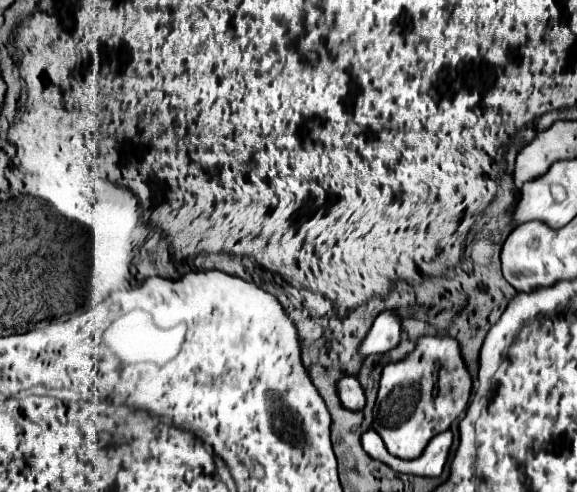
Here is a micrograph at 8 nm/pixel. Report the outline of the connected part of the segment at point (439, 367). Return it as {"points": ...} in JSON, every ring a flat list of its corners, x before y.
{"points":[[424,336,416,350,394,364,386,364,380,378,380,392,374,408,374,430,382,436,390,454,412,460,422,454,426,444,466,410,472,380,460,356,460,346,454,338]]}

